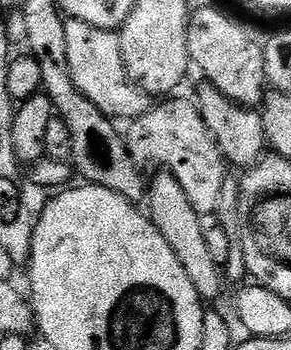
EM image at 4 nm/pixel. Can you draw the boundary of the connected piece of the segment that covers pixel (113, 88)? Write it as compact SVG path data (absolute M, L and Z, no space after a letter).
M71 18L66 22L65 32L69 72L72 73L72 79L76 87L102 113L116 121L121 121L121 119L133 121L153 106L153 98L146 91L139 89L127 75L117 32L98 29L96 26L88 25L87 22Z

